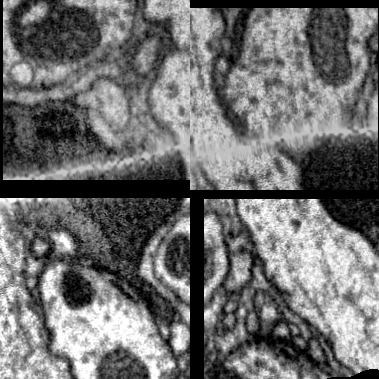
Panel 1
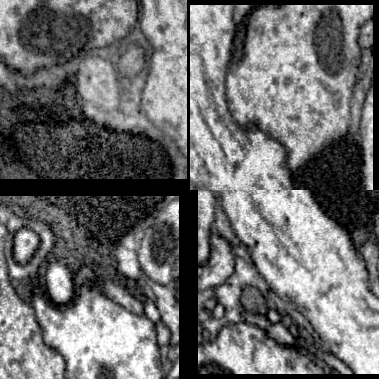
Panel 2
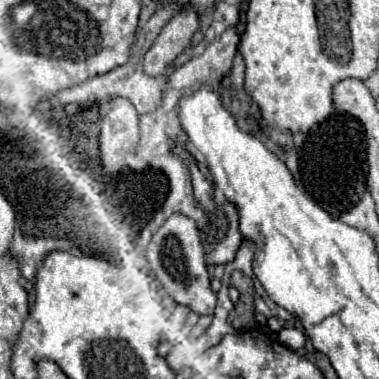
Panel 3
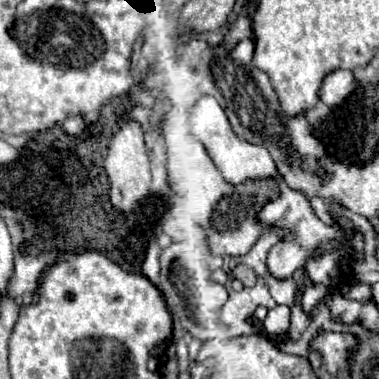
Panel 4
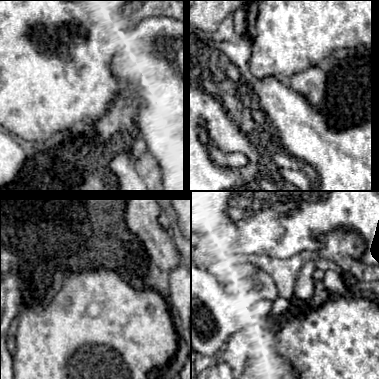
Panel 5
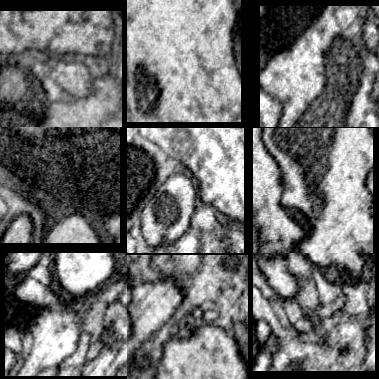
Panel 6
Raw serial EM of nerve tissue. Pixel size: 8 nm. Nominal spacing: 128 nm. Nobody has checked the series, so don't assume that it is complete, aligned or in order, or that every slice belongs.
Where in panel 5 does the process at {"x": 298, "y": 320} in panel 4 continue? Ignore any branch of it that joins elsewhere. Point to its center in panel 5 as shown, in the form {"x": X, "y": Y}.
{"x": 305, "y": 287}

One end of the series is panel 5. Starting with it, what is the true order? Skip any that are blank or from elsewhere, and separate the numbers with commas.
5, 4, 3, 1, 2, 6

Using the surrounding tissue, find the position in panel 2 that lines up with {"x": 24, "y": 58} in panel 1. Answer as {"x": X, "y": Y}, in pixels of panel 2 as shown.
{"x": 25, "y": 56}

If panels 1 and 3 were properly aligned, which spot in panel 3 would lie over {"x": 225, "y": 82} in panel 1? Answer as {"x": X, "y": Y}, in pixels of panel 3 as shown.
{"x": 229, "y": 68}

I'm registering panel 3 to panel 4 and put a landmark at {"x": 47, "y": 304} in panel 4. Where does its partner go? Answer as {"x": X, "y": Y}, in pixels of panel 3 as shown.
{"x": 49, "y": 302}

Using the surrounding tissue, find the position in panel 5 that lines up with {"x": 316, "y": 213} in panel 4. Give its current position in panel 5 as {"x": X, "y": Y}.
{"x": 317, "y": 216}

